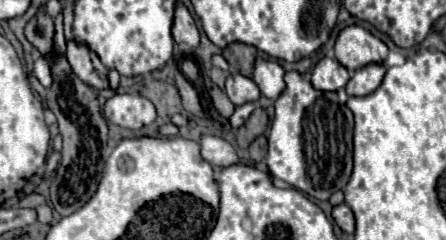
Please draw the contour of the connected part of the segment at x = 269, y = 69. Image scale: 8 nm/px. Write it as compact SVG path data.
M256 58L252 80L258 84L260 92L266 98L276 100L284 90L284 68L274 60Z

